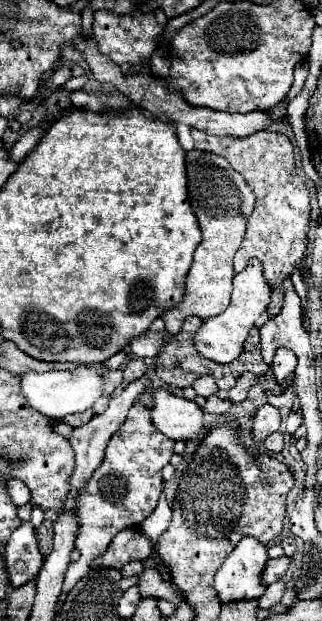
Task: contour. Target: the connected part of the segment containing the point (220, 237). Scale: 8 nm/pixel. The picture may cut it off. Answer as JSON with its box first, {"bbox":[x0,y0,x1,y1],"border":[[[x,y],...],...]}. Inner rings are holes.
{"bbox":[161,150,255,334],"border":[[[199,150],[187,152],[187,178],[189,178],[191,206],[199,220],[203,240],[195,250],[195,260],[187,274],[183,302],[179,302],[161,316],[165,320],[165,328],[169,334],[177,334],[187,316],[199,316],[205,320],[215,314],[221,314],[229,306],[231,280],[235,276],[233,256],[243,242],[245,224],[255,204],[255,194],[253,190],[249,190],[243,176],[237,174],[229,166],[229,162],[225,162],[225,158],[219,158],[215,154],[205,154]]]}

